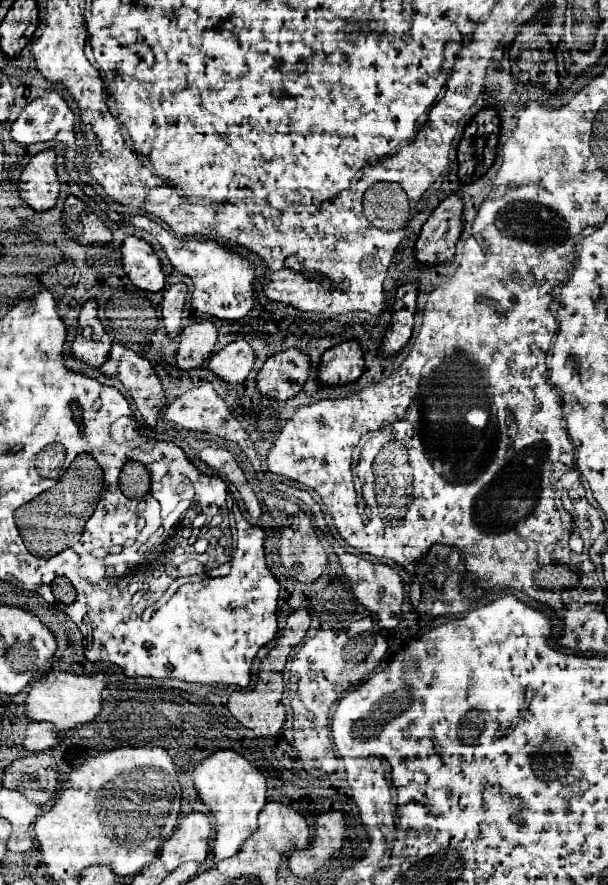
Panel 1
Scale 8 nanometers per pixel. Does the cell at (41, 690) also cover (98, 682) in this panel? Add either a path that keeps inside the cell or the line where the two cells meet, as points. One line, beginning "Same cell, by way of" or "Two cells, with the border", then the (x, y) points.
Same cell, by way of (70, 692)

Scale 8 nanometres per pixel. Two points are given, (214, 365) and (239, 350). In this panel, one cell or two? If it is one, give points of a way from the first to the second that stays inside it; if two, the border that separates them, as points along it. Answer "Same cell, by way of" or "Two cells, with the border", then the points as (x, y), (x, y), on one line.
Same cell, by way of (229, 359)

